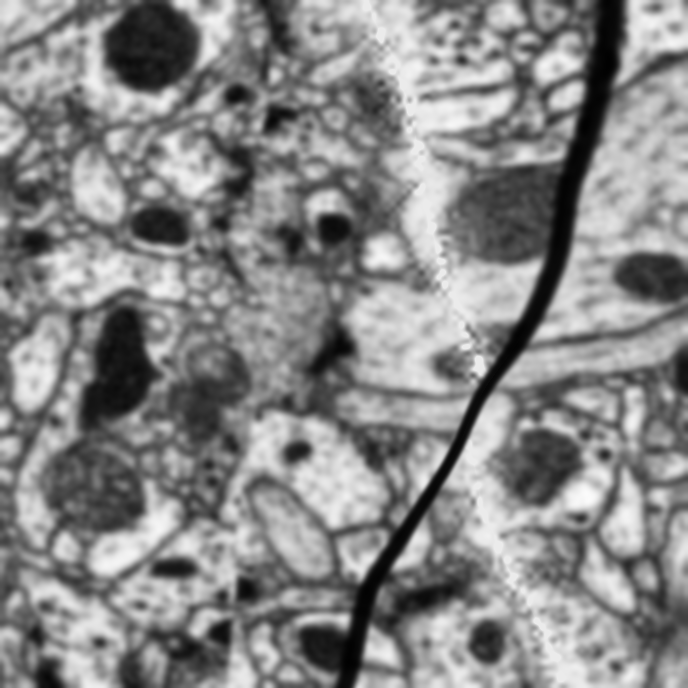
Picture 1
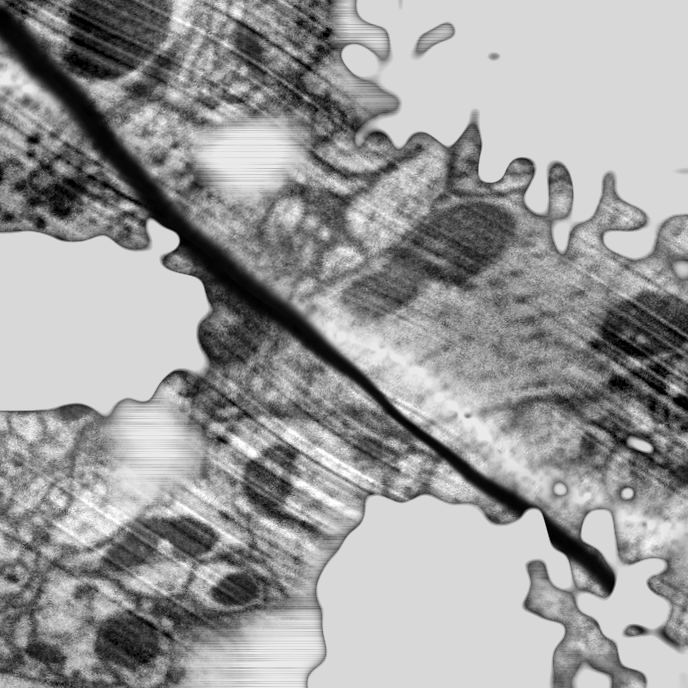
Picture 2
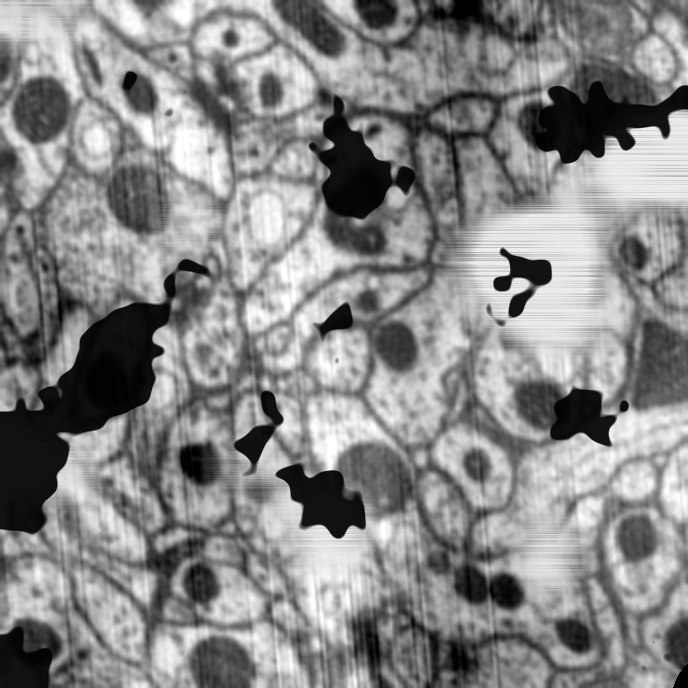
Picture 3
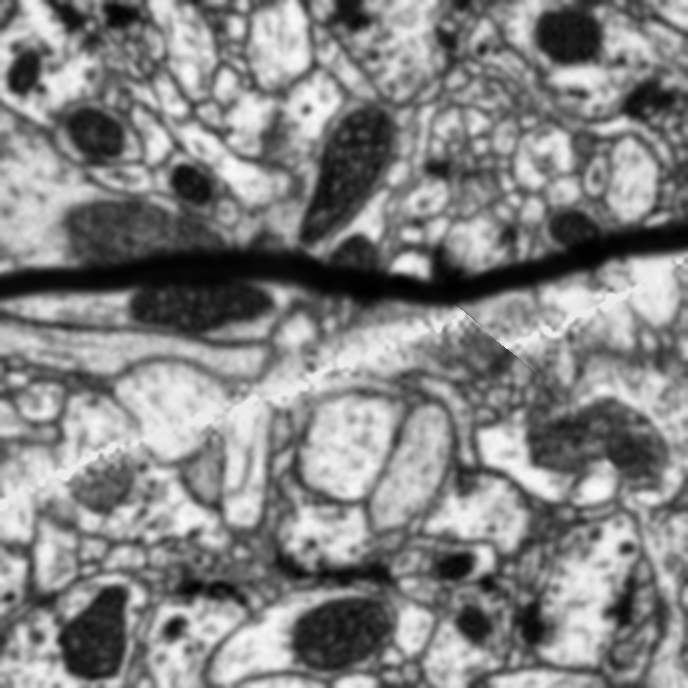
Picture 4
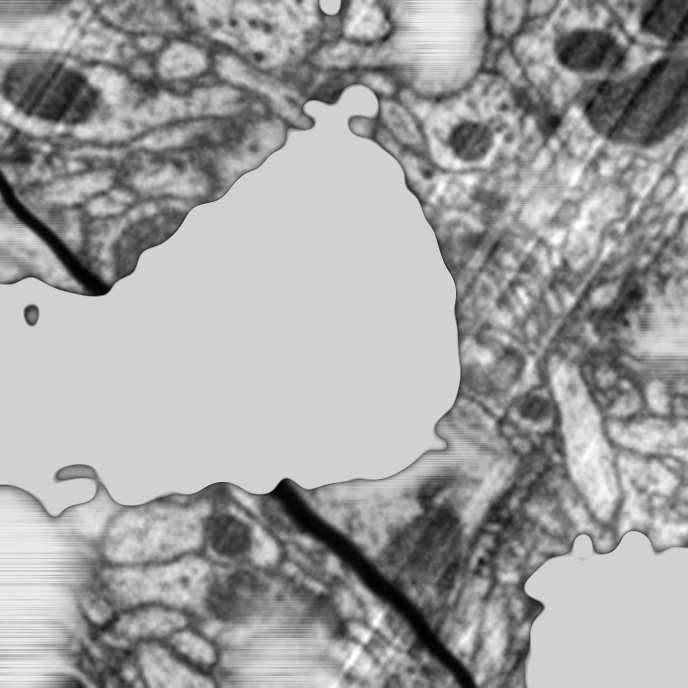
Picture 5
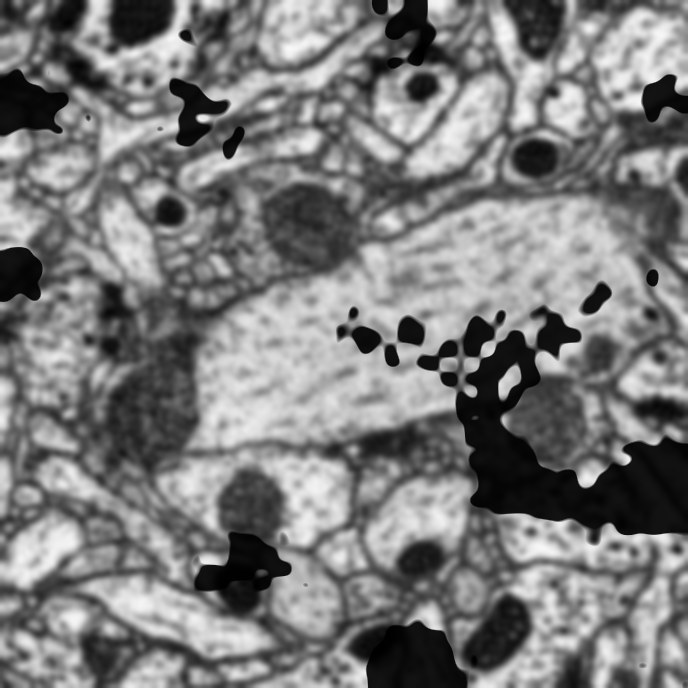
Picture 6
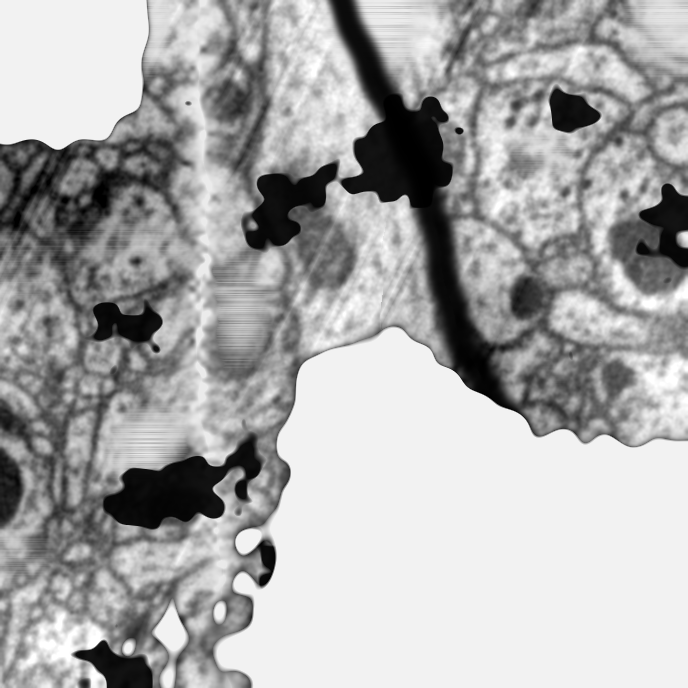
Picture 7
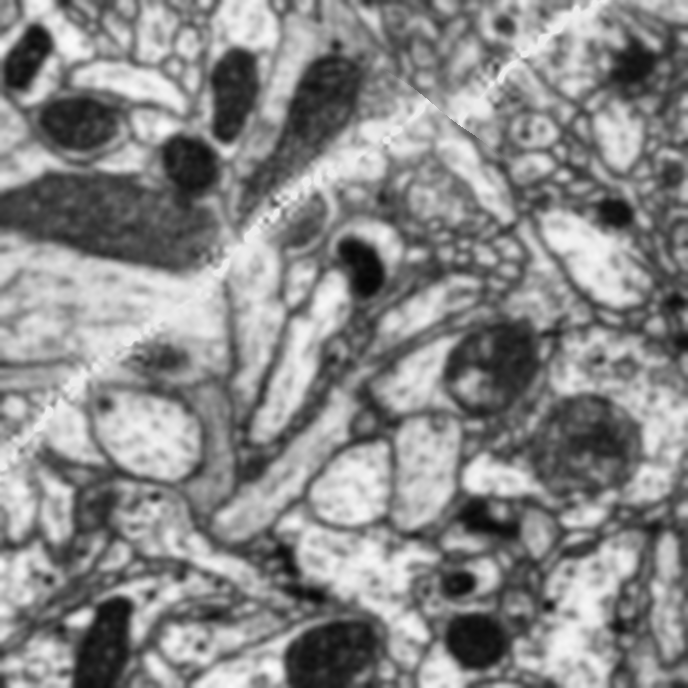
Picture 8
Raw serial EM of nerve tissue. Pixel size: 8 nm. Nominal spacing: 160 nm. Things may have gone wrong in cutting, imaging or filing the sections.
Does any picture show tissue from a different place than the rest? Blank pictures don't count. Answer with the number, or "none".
3

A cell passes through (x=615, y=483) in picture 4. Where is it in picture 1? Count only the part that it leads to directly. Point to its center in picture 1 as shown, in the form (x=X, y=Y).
(x=64, y=549)

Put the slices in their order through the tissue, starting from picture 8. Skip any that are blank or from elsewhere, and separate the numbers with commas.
8, 4, 1, 2, 7, 6, 5

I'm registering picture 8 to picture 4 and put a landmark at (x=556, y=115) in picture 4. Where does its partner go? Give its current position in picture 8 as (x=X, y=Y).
(x=535, y=99)

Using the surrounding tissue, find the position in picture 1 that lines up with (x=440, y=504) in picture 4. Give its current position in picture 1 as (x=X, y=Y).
(x=248, y=529)

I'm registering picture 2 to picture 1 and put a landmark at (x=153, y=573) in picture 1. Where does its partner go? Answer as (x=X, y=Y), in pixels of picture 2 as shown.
(x=153, y=533)

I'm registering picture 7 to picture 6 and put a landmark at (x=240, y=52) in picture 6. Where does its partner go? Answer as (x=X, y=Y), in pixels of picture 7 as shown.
(x=41, y=398)

